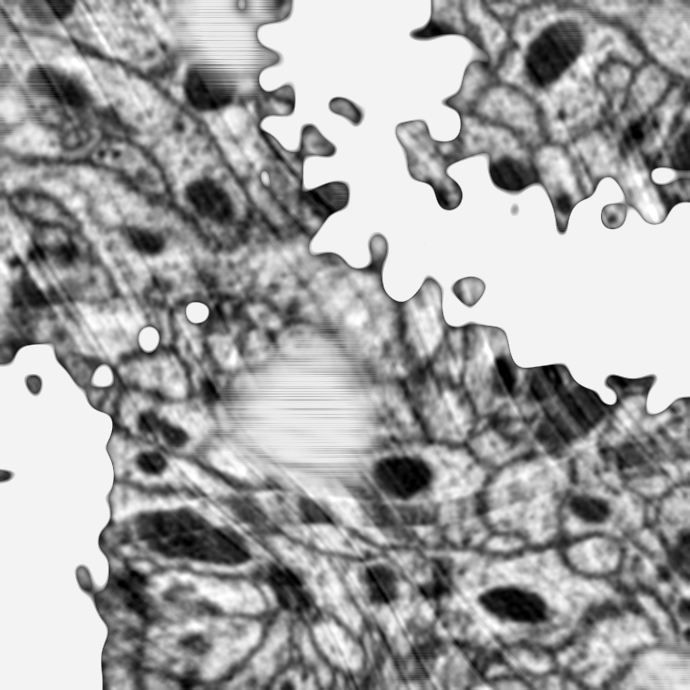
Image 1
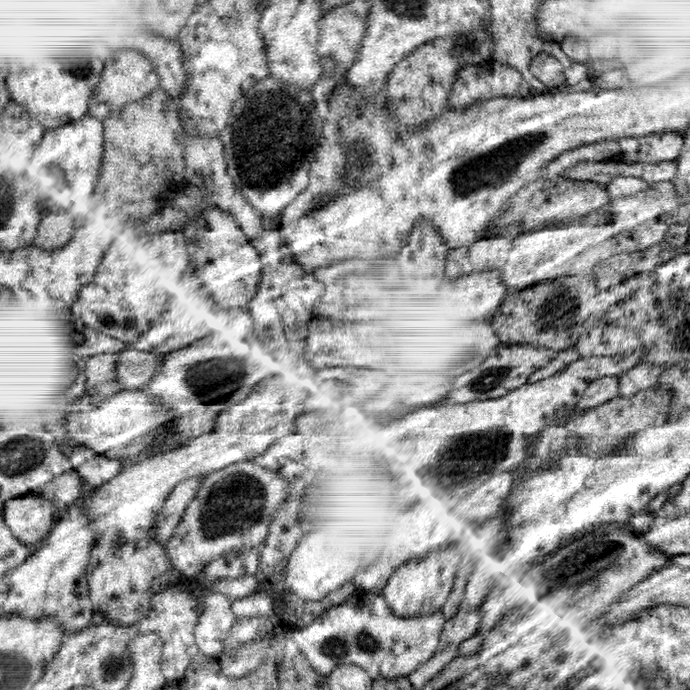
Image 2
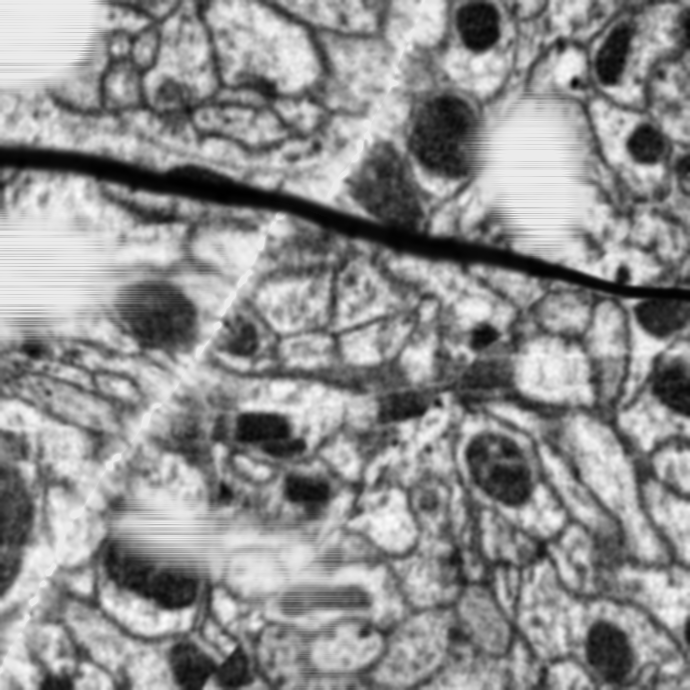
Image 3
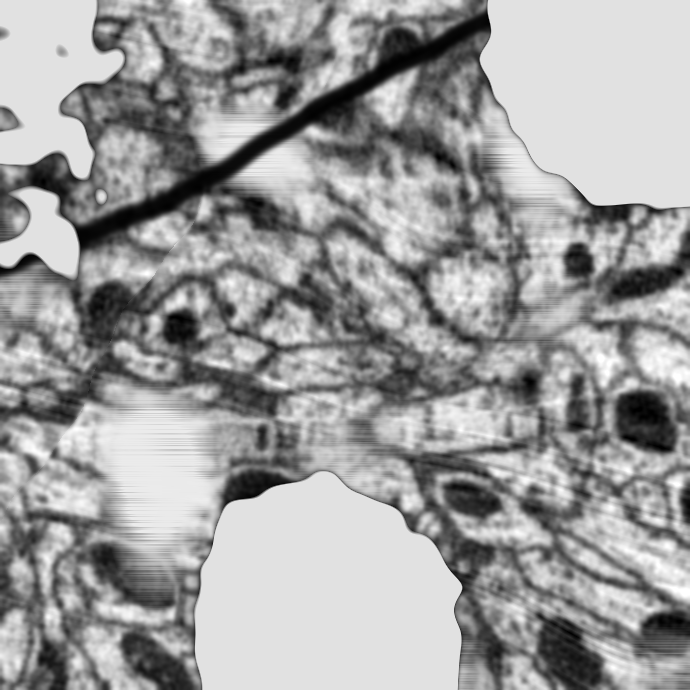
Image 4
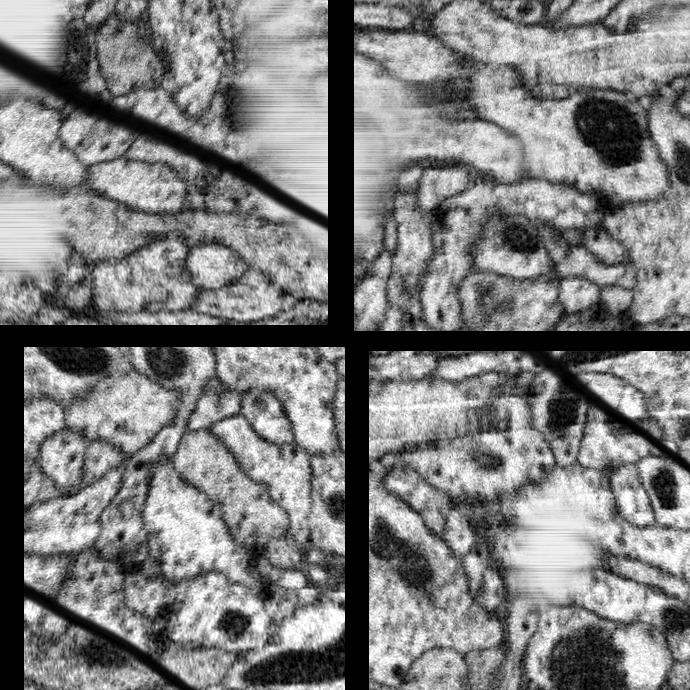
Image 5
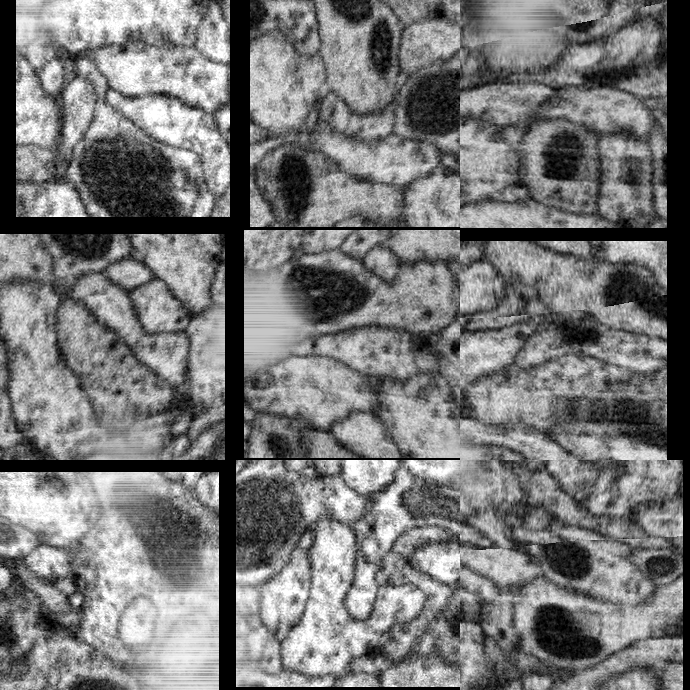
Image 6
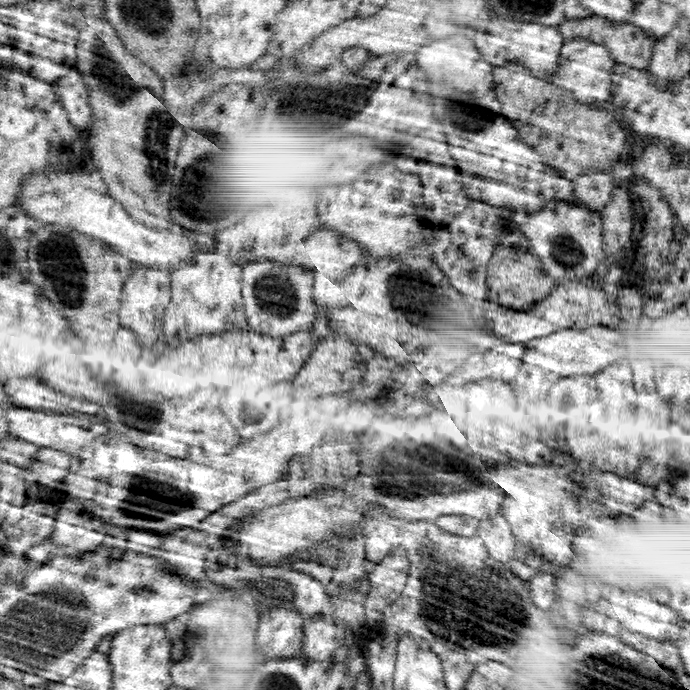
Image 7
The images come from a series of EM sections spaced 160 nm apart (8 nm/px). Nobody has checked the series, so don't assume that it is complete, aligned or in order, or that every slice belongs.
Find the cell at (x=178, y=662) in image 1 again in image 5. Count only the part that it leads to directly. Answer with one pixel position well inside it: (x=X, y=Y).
(x=596, y=239)

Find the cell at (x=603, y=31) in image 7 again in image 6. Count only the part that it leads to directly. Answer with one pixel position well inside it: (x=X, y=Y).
(x=130, y=273)

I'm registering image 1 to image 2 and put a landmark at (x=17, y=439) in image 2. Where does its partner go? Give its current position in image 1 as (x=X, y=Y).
(x=589, y=484)

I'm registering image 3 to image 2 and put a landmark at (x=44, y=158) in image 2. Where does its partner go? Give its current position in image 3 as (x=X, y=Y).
(x=653, y=131)

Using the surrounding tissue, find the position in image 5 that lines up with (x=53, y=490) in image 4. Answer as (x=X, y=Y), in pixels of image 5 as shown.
(x=422, y=140)

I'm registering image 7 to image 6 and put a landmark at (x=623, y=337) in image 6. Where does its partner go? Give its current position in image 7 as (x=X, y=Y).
(x=415, y=382)

